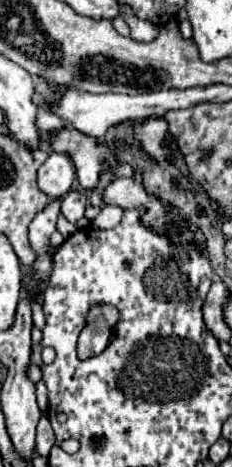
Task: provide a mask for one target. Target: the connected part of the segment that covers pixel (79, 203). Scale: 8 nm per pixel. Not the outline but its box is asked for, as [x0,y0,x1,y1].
[62,190,86,224]

